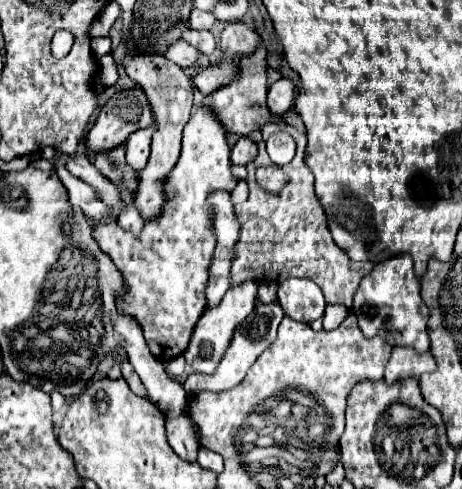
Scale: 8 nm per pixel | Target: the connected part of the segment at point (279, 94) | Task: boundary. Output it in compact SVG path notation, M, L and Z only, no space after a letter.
M279 78L267 92L267 106L273 116L283 116L295 100L295 86L289 78Z

